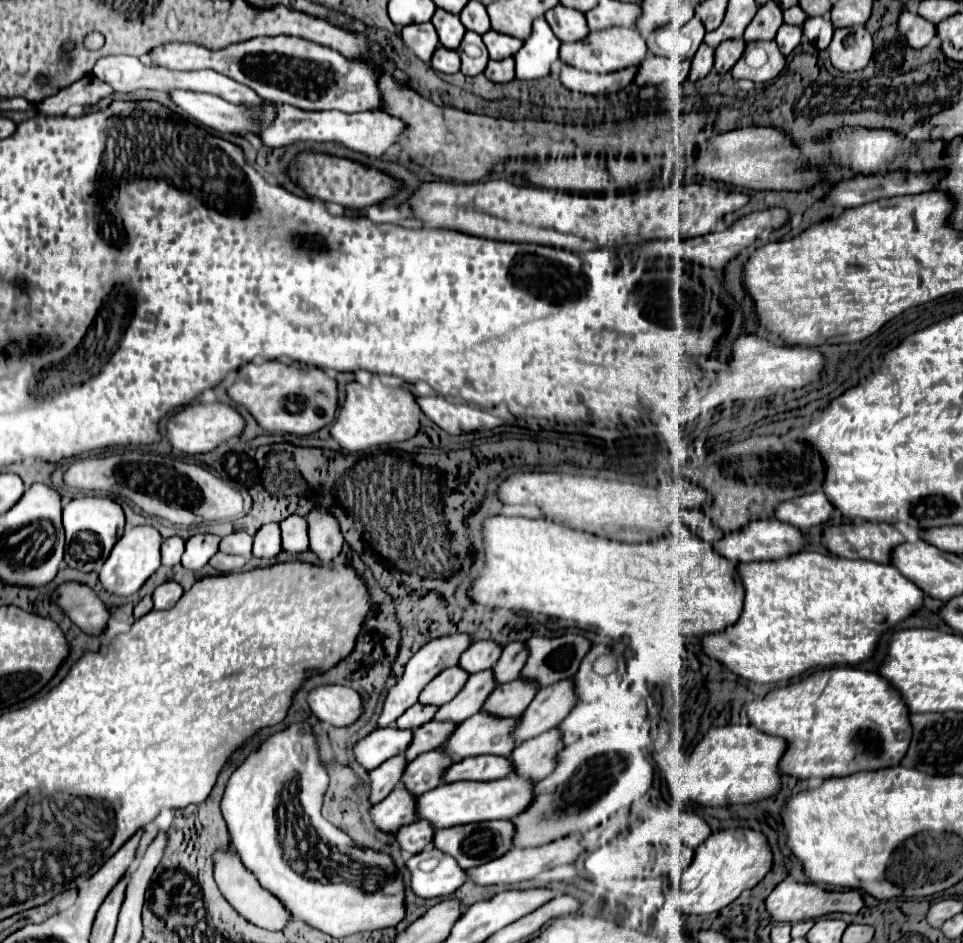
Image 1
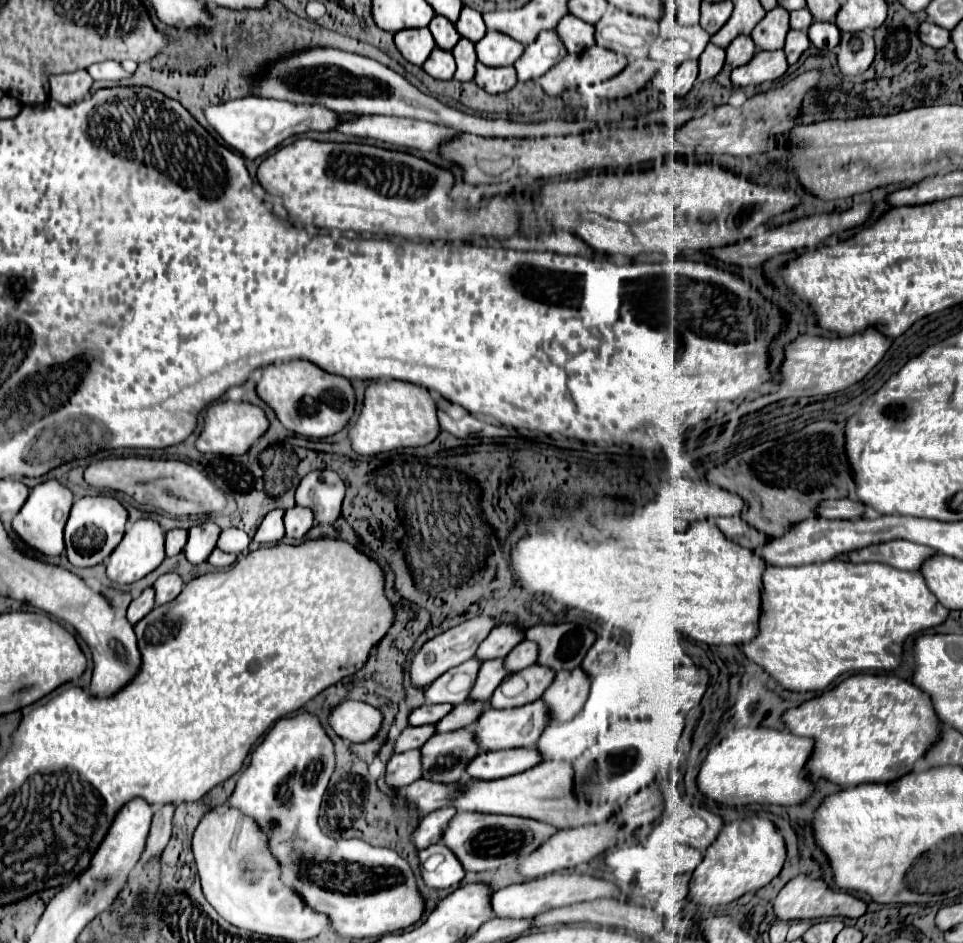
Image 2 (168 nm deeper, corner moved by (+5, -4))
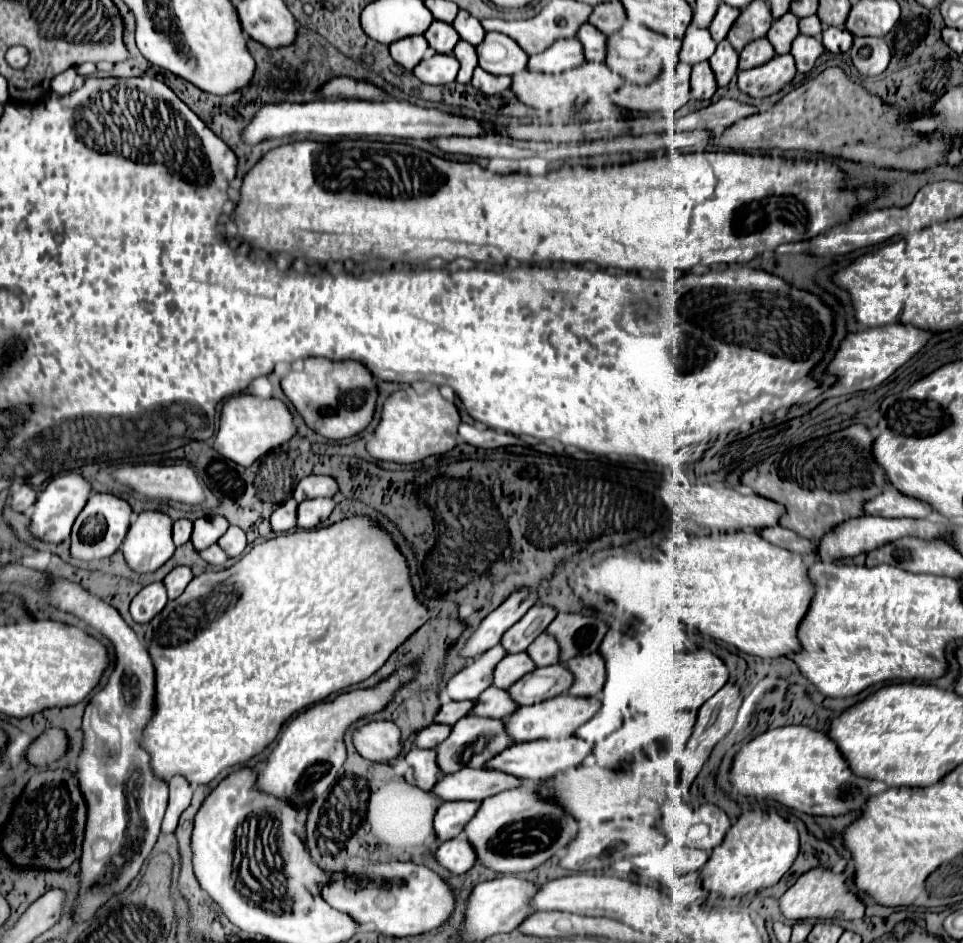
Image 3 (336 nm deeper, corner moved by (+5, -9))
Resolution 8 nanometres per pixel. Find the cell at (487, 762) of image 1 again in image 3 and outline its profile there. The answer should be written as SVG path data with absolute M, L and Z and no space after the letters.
M569 736L569 738L561 738L561 740L533 740L533 742L523 742L523 744L513 744L511 748L503 750L501 754L495 756L495 760L491 760L487 764L487 768L495 768L513 776L519 776L521 780L531 780L531 782L541 782L541 780L549 780L551 776L565 772L567 768L575 768L579 766L589 754L591 754L591 742L581 740L577 736Z

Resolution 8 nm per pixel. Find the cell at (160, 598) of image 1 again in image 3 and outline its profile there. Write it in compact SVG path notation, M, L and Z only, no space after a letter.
M189 566L173 568L163 580L165 588L167 588L167 594L169 594L169 600L175 600L177 596L181 596L191 580L193 580L193 572L191 572Z

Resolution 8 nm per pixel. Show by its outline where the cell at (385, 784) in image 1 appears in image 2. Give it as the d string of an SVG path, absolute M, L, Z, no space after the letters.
M419 749L405 751L399 755L393 755L387 763L385 783L391 789L405 787L421 777L421 761L419 761Z

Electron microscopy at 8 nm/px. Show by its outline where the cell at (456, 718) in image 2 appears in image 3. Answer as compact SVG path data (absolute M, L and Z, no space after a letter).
M491 686L477 698L477 706L473 708L471 716L489 716L489 718L507 720L507 716L511 716L515 708L519 708L519 704L515 704L515 700L507 696L507 690L499 690Z

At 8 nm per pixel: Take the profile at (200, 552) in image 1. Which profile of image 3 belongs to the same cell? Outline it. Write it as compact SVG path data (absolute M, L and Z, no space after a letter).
M221 514L197 518L195 528L193 528L193 536L191 536L191 542L193 542L195 550L205 550L211 544L215 544L219 540L219 536L225 534L227 528L229 528L229 522Z

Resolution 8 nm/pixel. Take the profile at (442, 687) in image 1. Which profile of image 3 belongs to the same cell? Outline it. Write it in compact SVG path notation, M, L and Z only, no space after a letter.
M497 644L495 648L471 660L461 672L457 672L447 682L447 696L451 700L475 700L483 690L491 686L493 670L499 664L499 660L503 660L503 656L507 656L507 652L501 644Z

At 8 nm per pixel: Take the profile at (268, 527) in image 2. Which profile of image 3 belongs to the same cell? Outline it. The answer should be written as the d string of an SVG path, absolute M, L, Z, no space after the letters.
M293 498L285 500L273 514L271 514L273 532L289 532L297 528L297 502Z

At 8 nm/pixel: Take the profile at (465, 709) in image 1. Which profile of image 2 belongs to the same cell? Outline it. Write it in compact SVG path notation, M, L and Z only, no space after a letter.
M491 659L485 661L479 669L477 681L469 693L469 701L489 701L495 687L499 687L499 683L507 677L507 671L503 669L503 659Z

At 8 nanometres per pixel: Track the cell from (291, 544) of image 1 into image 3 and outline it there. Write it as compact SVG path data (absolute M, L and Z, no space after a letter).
M335 496L301 502L299 512L297 512L297 528L303 528L303 530L317 528L321 522L325 522L329 518L329 514L333 512L335 506L337 506Z

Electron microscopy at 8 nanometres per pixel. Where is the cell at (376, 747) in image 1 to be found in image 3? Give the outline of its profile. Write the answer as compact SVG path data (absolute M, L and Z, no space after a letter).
M431 724L417 736L419 748L437 748L447 736L451 734L451 726L445 724Z

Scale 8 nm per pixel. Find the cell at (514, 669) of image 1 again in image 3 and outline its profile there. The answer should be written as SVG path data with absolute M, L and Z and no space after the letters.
M547 632L535 638L535 642L527 648L527 652L537 666L559 664L559 642L555 640L555 636L547 636Z

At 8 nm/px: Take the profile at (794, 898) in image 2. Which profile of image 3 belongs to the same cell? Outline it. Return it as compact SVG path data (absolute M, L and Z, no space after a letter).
M817 866L811 868L809 872L801 874L799 880L779 898L781 912L789 920L807 920L807 918L817 918L817 920L833 920L833 918L843 918L843 920L857 920L863 918L865 906L853 894L847 884L843 874L835 874L829 868Z

